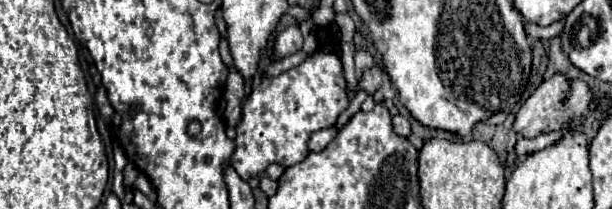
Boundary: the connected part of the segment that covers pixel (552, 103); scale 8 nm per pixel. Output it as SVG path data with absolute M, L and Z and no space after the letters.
M557 73L549 79L545 79L535 93L523 103L523 107L519 109L513 129L521 135L521 137L537 137L541 133L551 133L557 131L559 127L571 123L577 117L583 117L589 113L591 109L591 101L593 101L593 91L591 87L581 81L581 79L569 79L563 73Z

